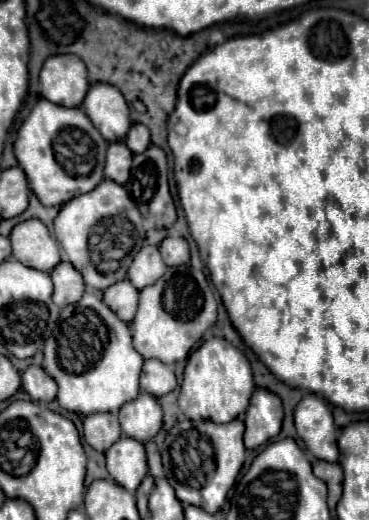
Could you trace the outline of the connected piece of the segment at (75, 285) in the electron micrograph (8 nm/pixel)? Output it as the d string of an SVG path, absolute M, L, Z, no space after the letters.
M65 262L57 264L57 268L53 268L53 272L51 272L51 278L55 284L53 300L59 308L65 308L65 306L81 300L81 296L85 292L85 284L81 280L81 274L71 264L65 264Z

